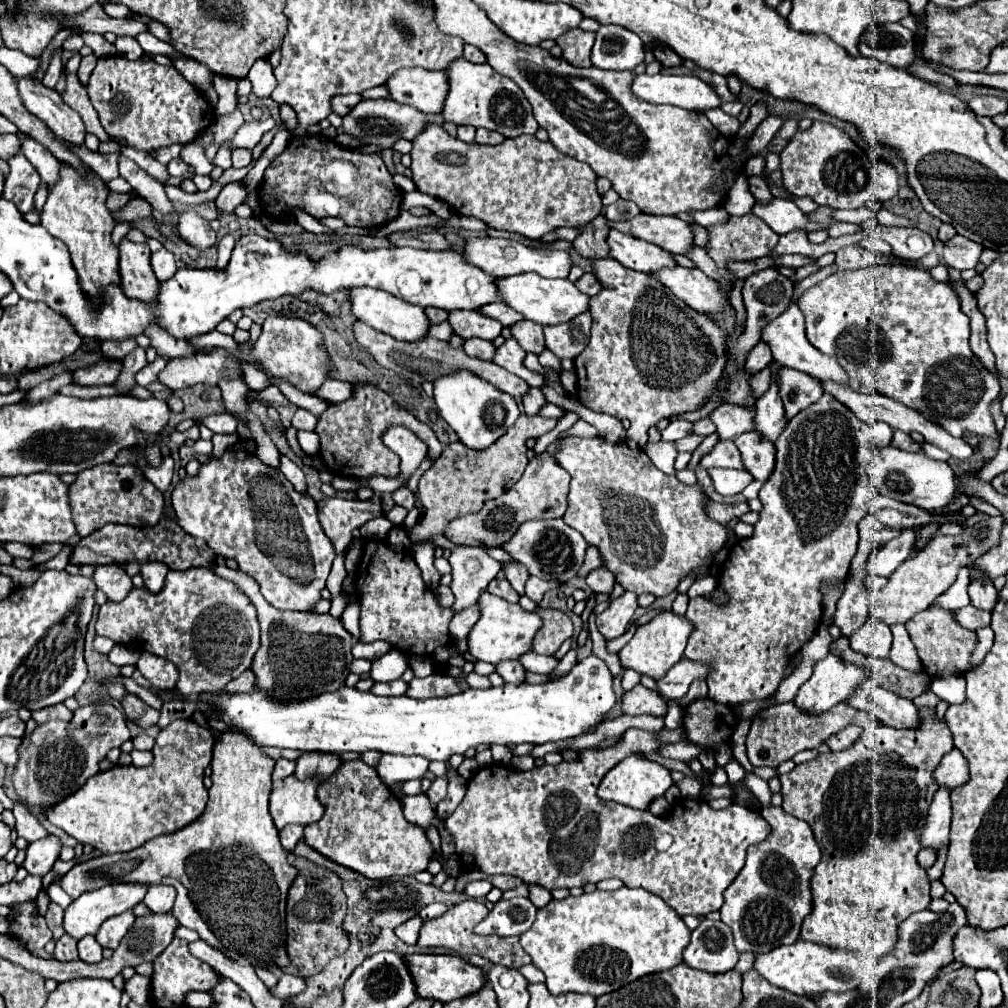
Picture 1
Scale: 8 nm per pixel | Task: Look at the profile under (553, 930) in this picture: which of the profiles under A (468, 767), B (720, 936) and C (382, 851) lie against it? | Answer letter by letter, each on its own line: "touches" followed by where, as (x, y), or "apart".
A: apart
B: touches (686, 946)
C: apart

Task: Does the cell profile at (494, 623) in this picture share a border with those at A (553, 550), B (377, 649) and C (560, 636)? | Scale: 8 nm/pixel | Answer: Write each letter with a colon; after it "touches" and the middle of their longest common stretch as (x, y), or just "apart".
A: apart
B: apart
C: touches (539, 629)

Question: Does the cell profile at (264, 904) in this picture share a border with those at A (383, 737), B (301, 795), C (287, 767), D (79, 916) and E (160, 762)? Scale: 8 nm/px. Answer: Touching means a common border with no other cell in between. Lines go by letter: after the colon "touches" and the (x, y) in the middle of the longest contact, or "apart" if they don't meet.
A: touches (247, 736)
B: touches (269, 809)
C: touches (271, 772)
D: touches (111, 883)
E: touches (164, 834)

